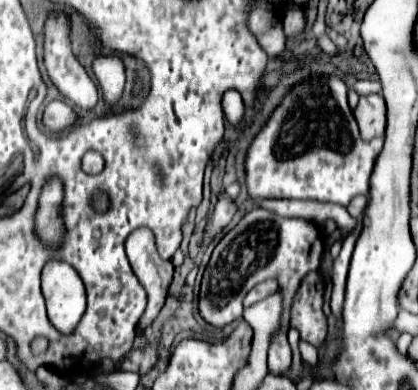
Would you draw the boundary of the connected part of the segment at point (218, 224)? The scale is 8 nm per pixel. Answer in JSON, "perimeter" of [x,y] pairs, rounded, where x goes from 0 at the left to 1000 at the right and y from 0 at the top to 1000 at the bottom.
{"perimeter":[[[538,495],[524,503],[507,544],[507,579],[488,600],[486,628],[512,615],[567,546],[567,526],[550,513],[538,515],[538,505]]]}

